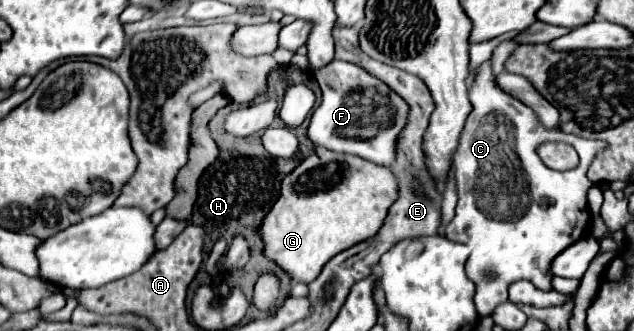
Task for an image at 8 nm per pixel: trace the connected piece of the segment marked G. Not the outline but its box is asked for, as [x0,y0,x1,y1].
[260,146,398,284]

